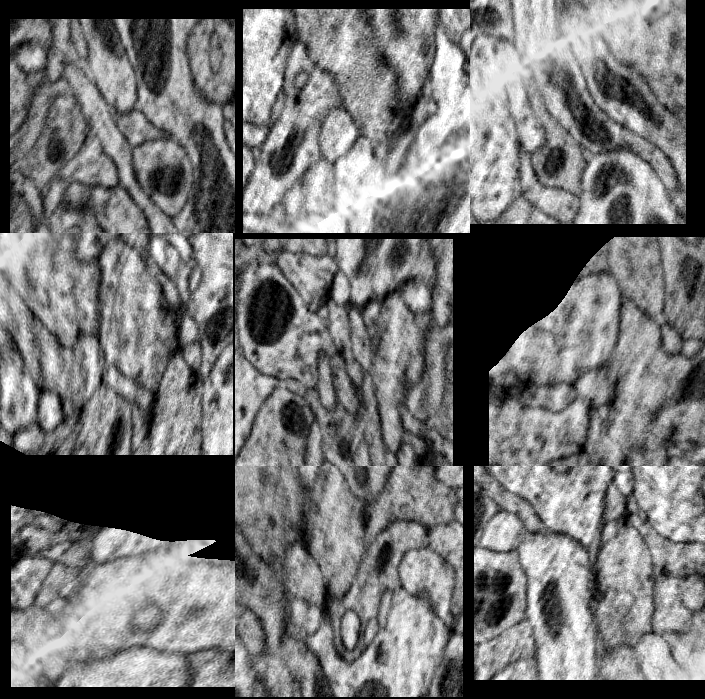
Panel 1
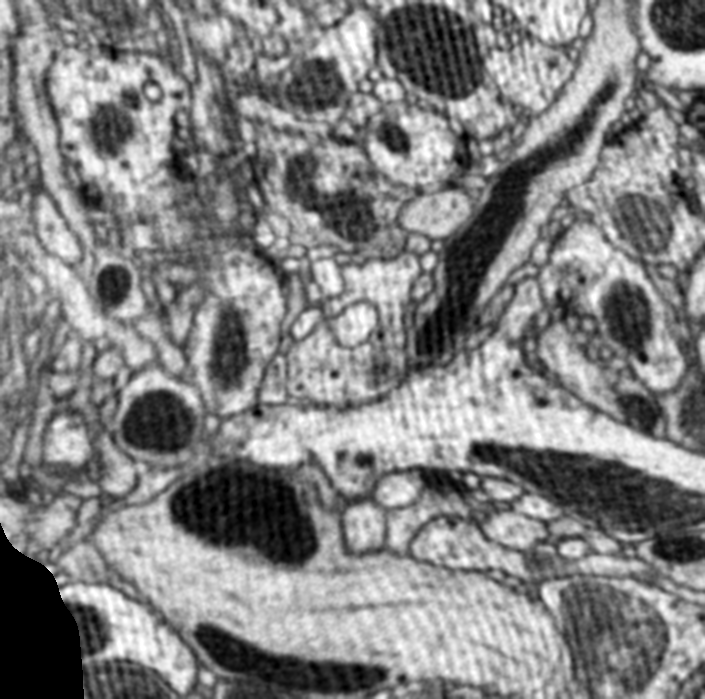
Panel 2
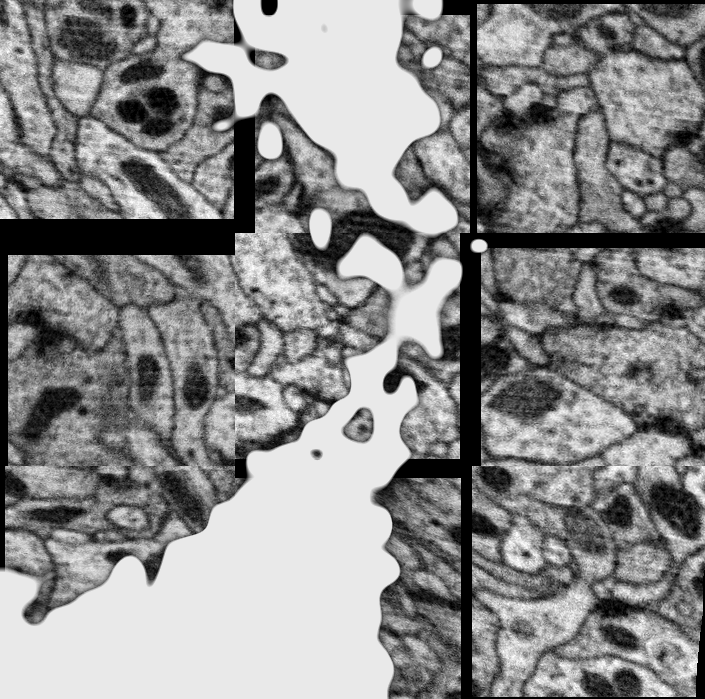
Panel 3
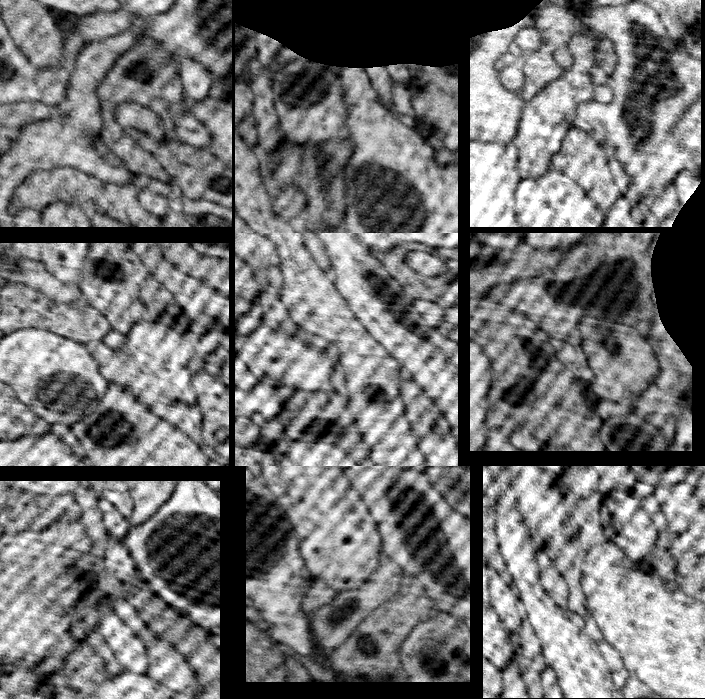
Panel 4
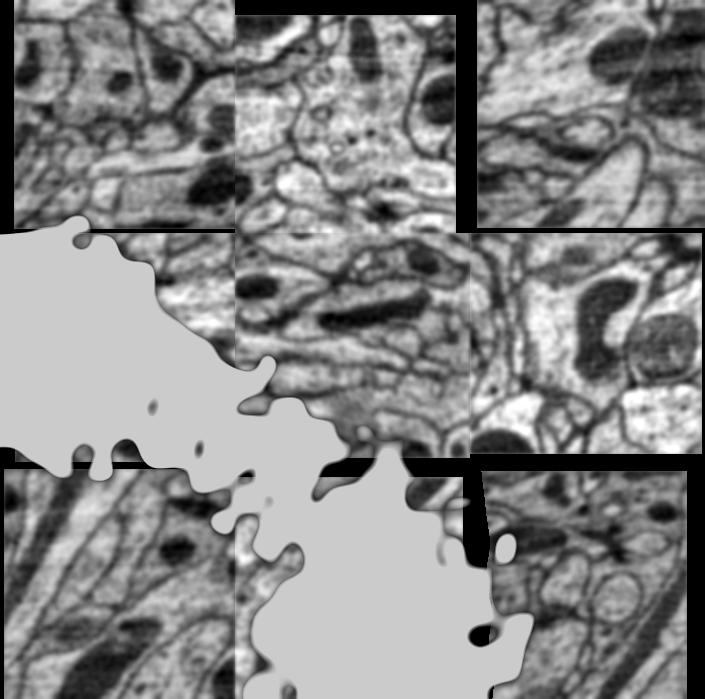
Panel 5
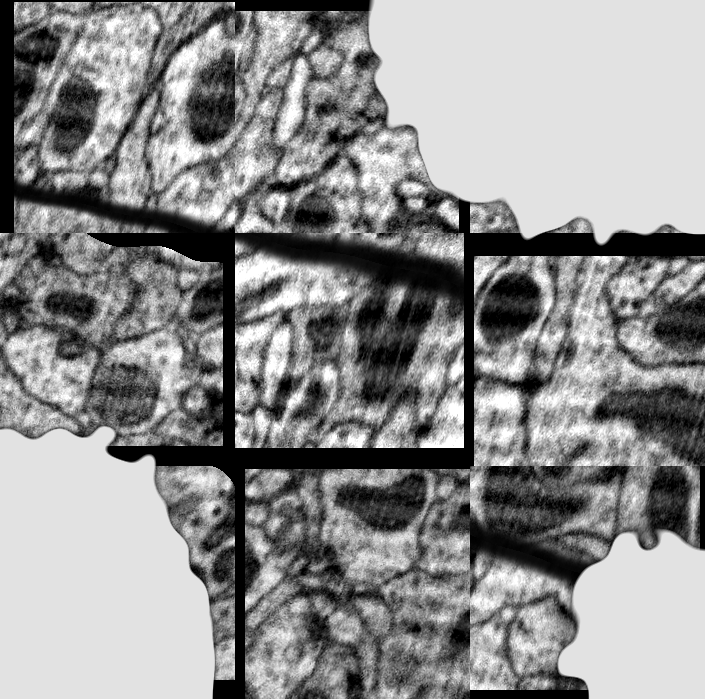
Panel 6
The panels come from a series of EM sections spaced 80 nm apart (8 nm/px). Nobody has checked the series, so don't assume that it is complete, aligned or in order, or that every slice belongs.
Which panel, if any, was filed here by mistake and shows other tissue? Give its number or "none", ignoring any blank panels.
2

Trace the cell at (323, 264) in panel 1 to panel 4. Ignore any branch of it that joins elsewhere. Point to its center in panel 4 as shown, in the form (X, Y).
(221, 406)

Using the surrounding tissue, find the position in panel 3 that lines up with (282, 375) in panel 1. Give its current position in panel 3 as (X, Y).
(438, 436)

